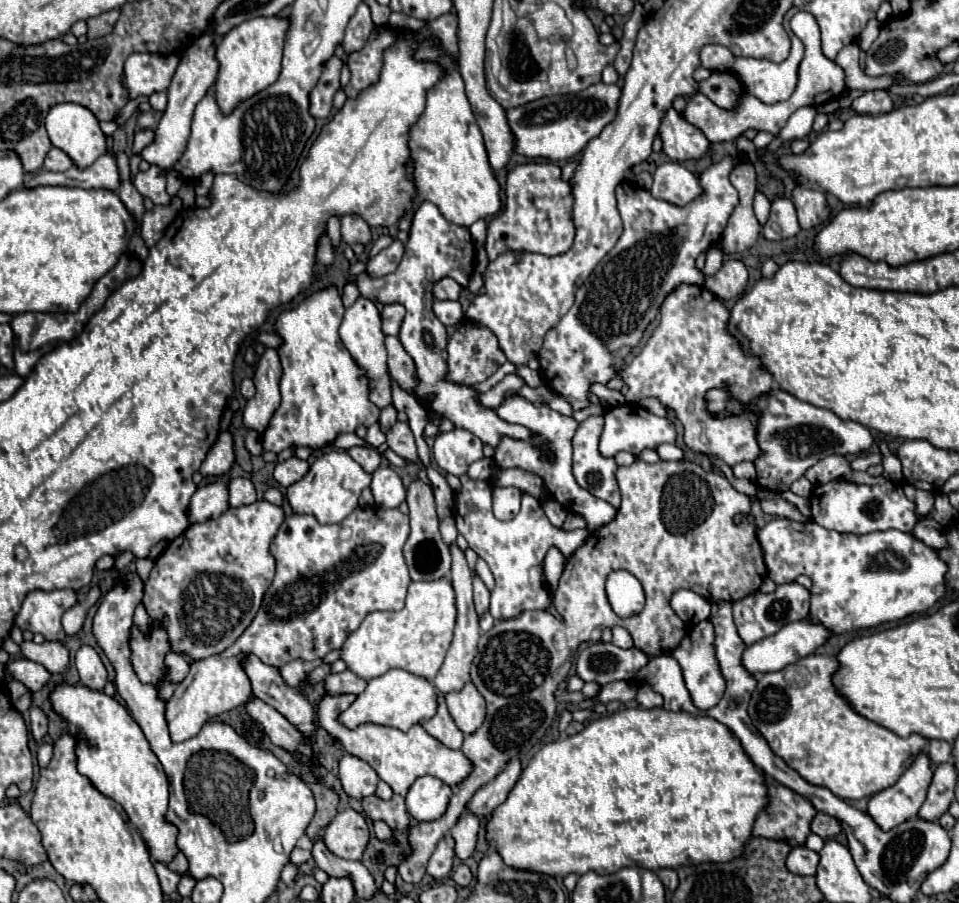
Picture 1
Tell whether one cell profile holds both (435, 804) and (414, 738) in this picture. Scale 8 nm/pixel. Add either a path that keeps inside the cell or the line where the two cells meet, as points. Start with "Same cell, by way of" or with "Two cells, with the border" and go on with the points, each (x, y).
Two cells, with the border (405, 797), (410, 787), (416, 782), (416, 779), (426, 775), (437, 777), (453, 788)

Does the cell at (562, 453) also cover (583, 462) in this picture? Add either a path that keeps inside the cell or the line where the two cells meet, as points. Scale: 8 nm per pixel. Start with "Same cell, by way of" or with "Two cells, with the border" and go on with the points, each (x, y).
Two cells, with the border (579, 423), (572, 439), (572, 447), (574, 447), (574, 477), (582, 489), (586, 489), (594, 497), (599, 497), (617, 508)

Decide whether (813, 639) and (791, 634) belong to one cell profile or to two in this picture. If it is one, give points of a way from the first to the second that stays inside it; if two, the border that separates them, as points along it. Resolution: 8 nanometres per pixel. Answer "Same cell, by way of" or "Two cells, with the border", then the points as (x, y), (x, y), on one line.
Same cell, by way of (804, 631)

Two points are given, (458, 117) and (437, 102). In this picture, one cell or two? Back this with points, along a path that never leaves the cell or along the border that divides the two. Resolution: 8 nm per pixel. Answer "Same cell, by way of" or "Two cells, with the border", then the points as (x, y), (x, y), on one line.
Same cell, by way of (452, 107)

